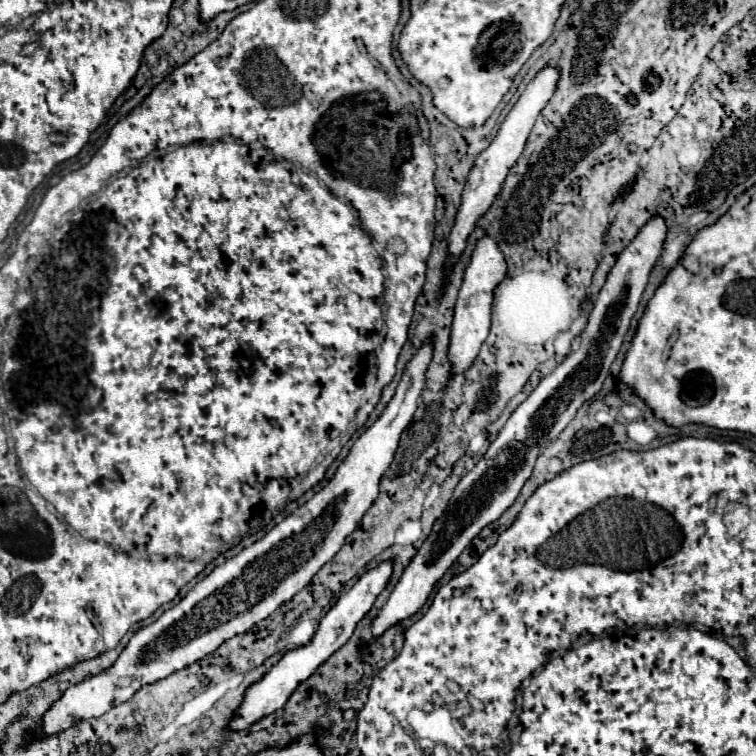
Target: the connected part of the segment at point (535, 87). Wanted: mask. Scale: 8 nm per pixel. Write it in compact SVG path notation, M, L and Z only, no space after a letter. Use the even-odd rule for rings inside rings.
M546 67L542 69L524 89L524 93L520 95L518 103L512 107L512 111L506 115L504 123L500 125L500 131L496 135L496 139L490 143L488 149L484 149L478 159L474 161L474 167L468 175L468 181L464 185L462 191L462 205L458 207L456 213L456 221L454 221L454 229L450 231L448 237L448 253L454 253L454 257L450 257L450 261L458 261L460 255L466 249L466 241L470 237L470 233L474 233L474 225L480 221L482 213L486 213L486 209L490 209L490 205L494 203L494 199L498 197L500 189L502 189L502 181L506 179L506 173L512 169L512 165L518 161L518 157L522 155L524 143L528 139L528 133L538 117L538 113L542 111L542 107L550 101L552 93L554 93L554 85L558 81L558 69L556 67Z

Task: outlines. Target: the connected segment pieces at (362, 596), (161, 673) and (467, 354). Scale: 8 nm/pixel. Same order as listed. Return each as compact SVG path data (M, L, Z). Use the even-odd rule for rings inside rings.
M380 563L376 569L372 571L366 571L350 589L346 589L336 605L322 617L320 621L320 627L318 631L314 633L312 641L308 645L302 645L302 647L296 647L292 651L286 651L284 657L256 683L252 683L246 693L244 693L244 701L240 703L240 707L236 709L236 713L232 715L232 719L228 721L226 729L230 731L242 731L242 729L248 729L250 725L254 725L256 721L260 721L262 717L270 715L270 713L276 713L278 709L284 707L284 703L288 701L288 697L294 693L294 689L306 681L316 669L318 665L322 665L334 651L338 651L354 633L358 621L372 609L378 593L386 587L386 581L390 579L390 573L392 573L392 563Z
M428 337L408 361L396 393L384 413L374 421L374 425L362 431L348 457L340 463L334 477L320 493L290 513L260 541L218 565L210 575L198 581L194 589L180 599L180 603L164 611L160 619L136 631L112 667L66 689L66 693L50 705L50 713L44 713L40 735L58 735L82 721L100 717L112 707L128 701L140 687L200 661L224 641L246 633L306 587L314 573L318 573L318 569L322 569L322 565L340 551L346 537L354 533L358 521L362 521L364 513L376 501L380 493L380 479L394 459L402 429L410 425L418 409L418 397L426 385L426 369L430 365L432 349L432 337Z
M490 237L480 239L474 253L472 253L470 265L466 267L464 283L460 287L458 301L454 307L454 323L452 323L450 349L448 349L450 373L464 373L466 369L470 369L470 365L478 357L478 351L490 333L492 291L504 279L504 273L506 273L506 261L504 261L504 255L498 249L498 245Z

